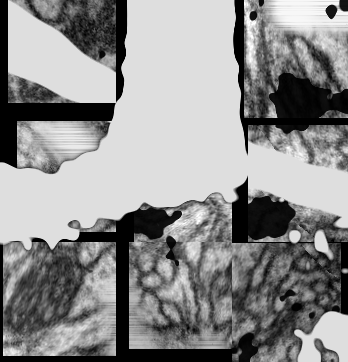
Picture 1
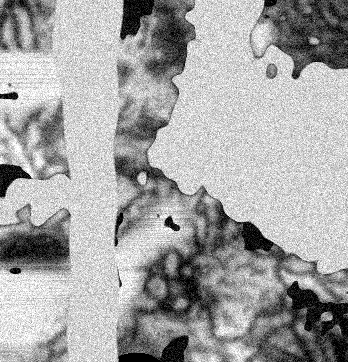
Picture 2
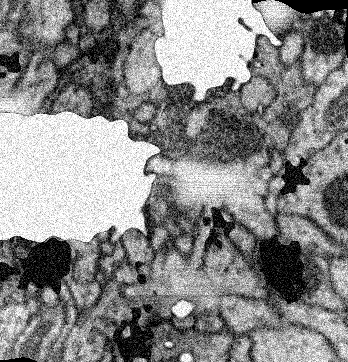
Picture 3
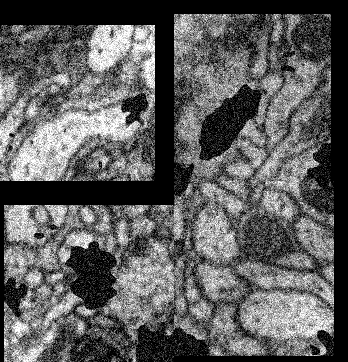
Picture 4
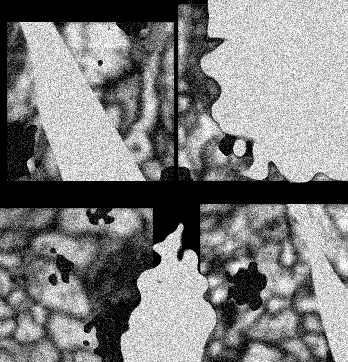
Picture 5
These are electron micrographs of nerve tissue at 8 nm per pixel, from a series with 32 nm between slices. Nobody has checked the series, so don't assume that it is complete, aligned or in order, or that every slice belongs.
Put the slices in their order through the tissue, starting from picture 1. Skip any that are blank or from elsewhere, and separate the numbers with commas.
1, 5, 3, 2, 4

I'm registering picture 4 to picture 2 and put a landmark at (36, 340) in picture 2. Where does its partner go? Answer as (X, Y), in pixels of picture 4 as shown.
(294, 334)

